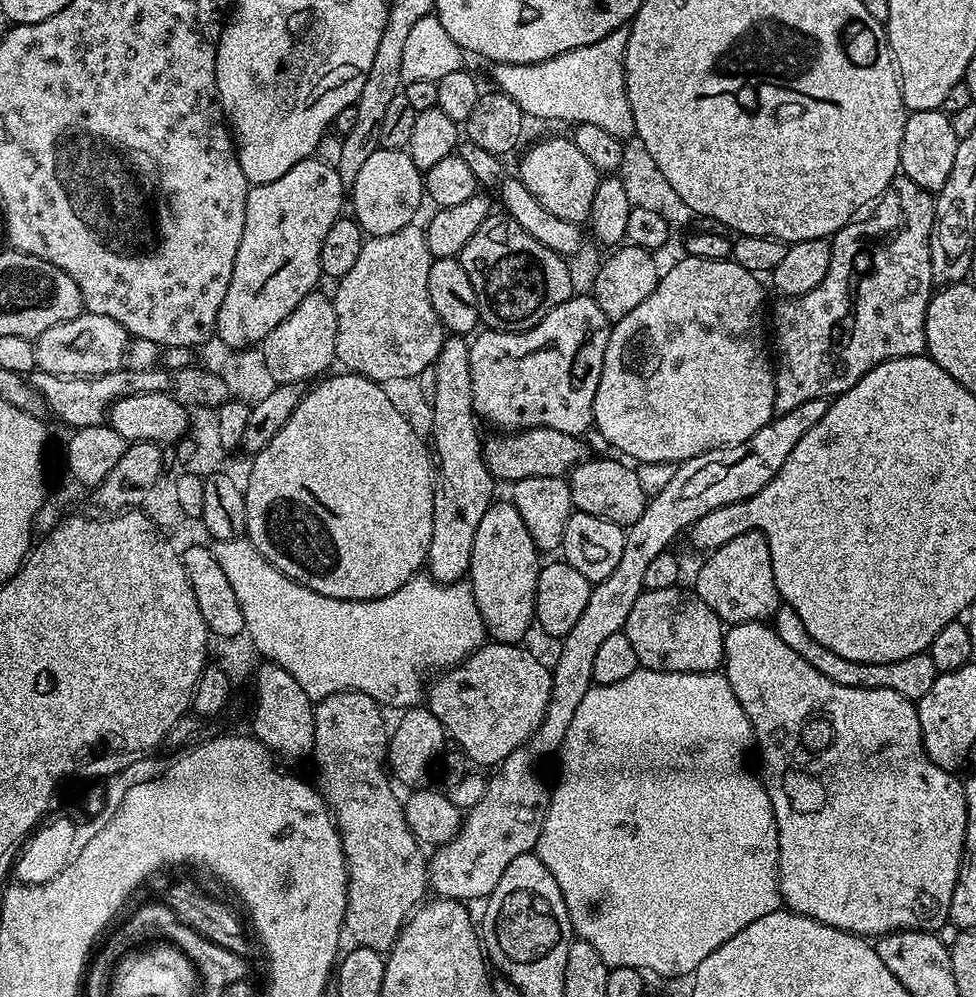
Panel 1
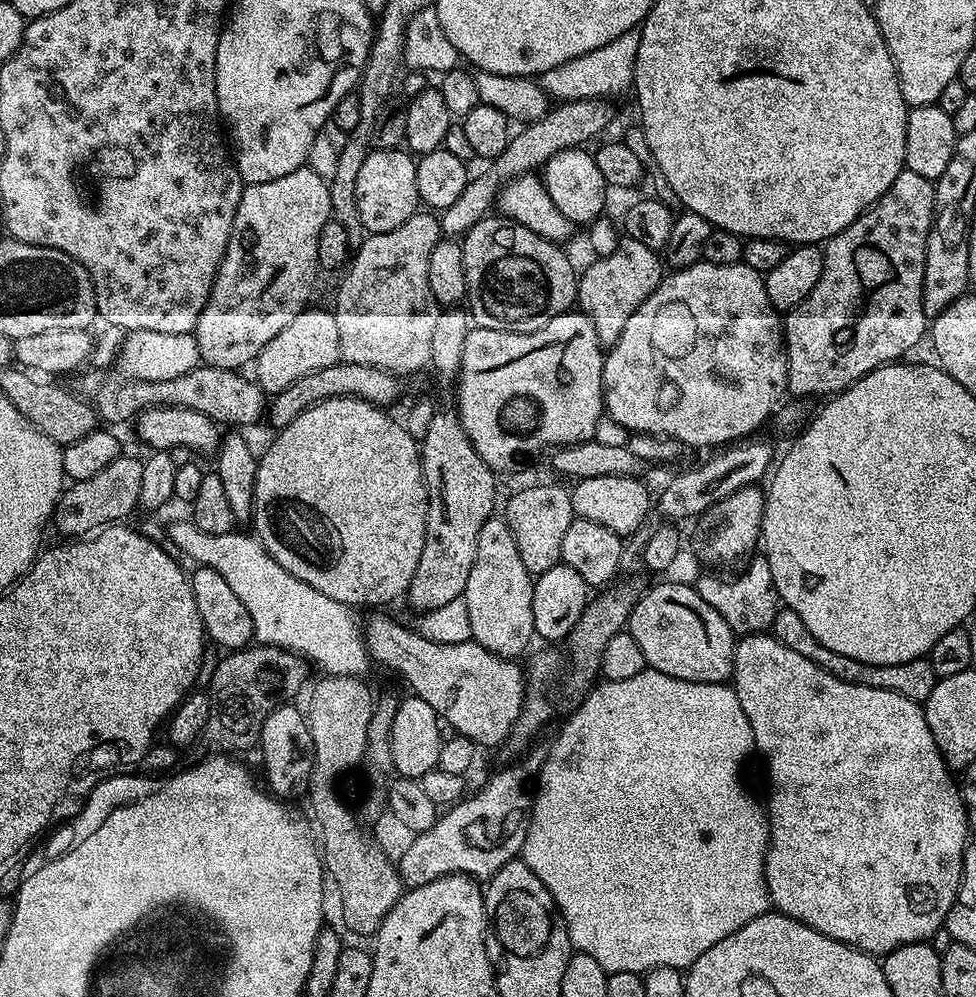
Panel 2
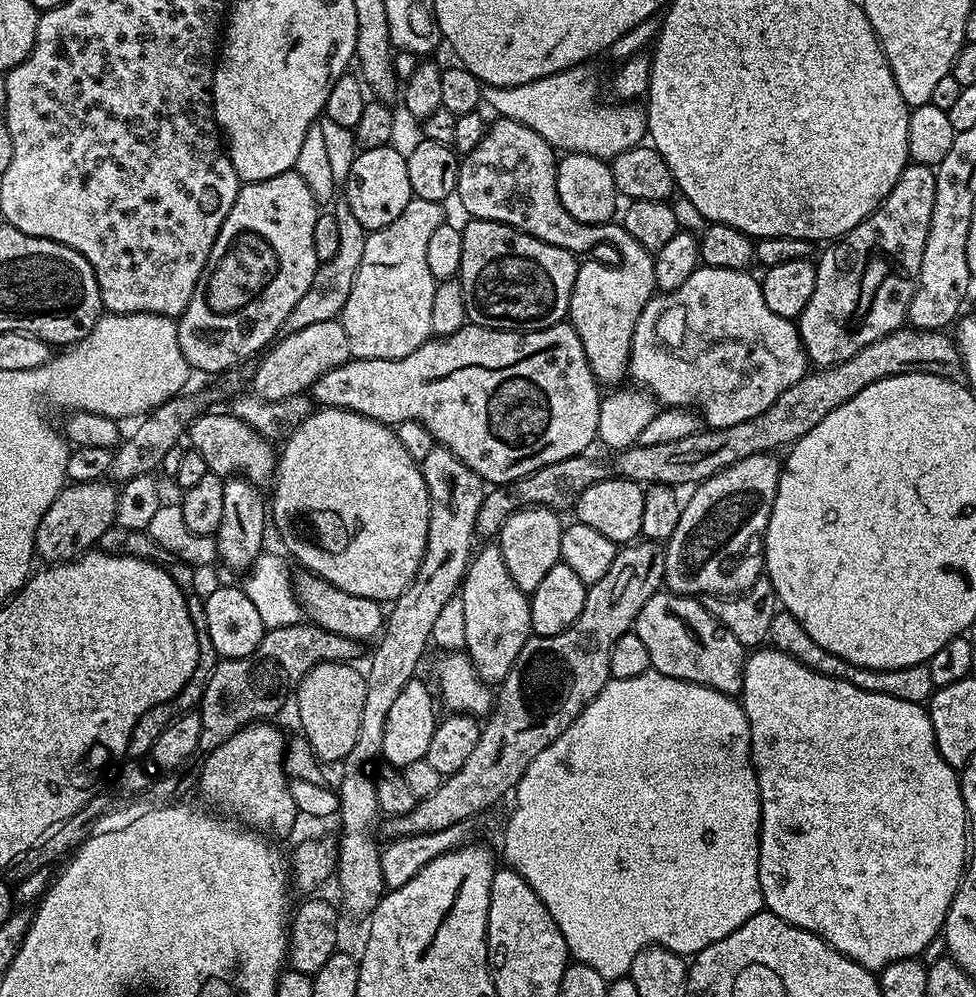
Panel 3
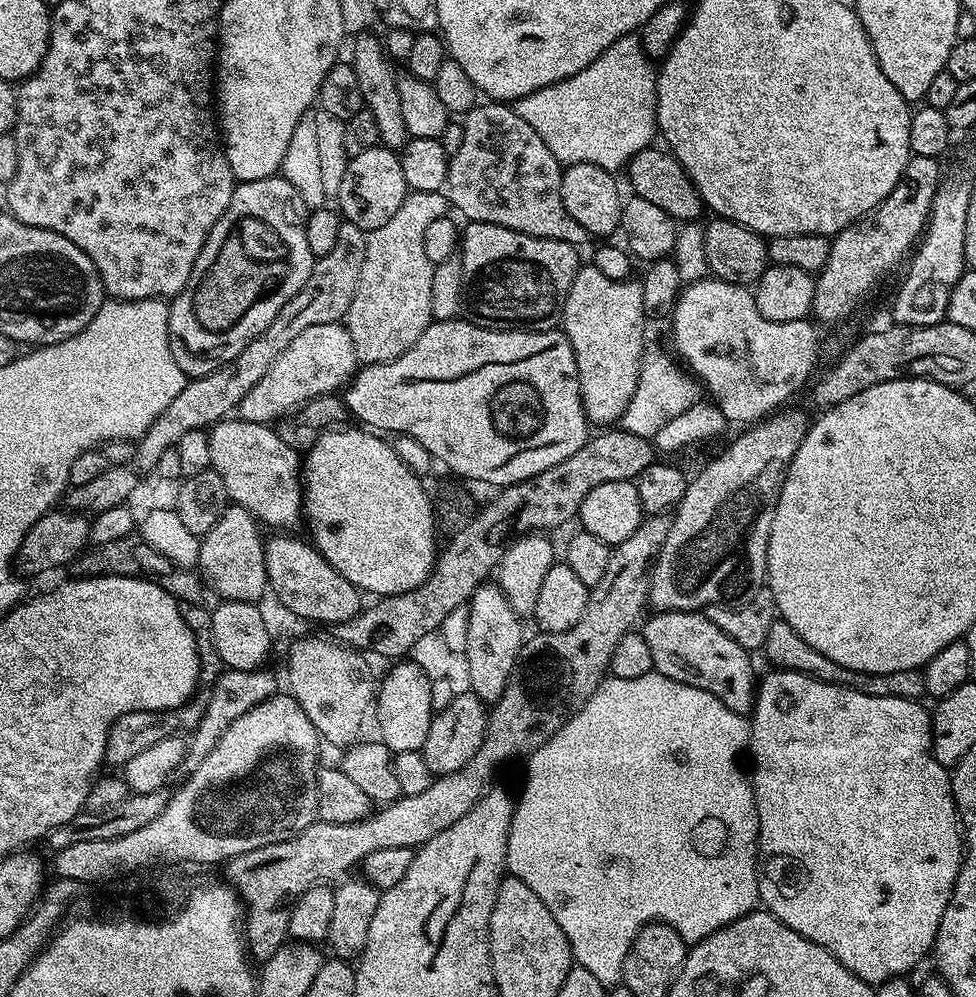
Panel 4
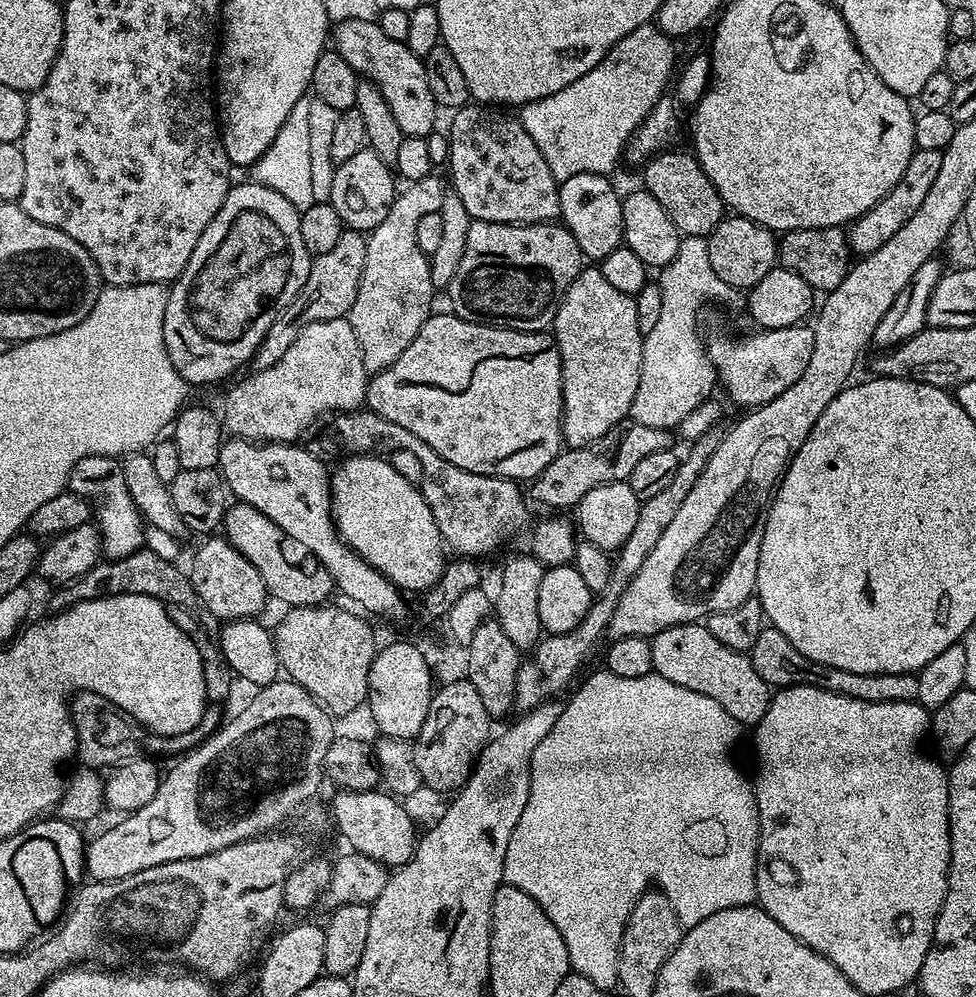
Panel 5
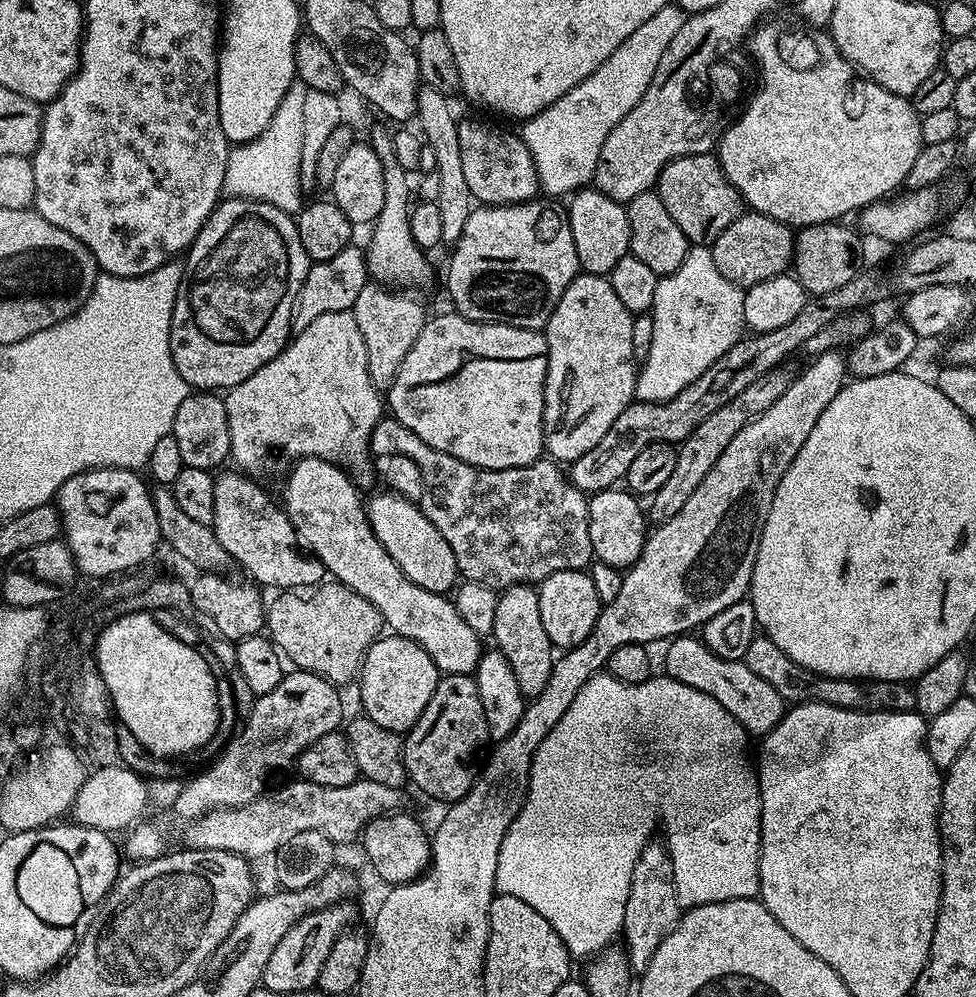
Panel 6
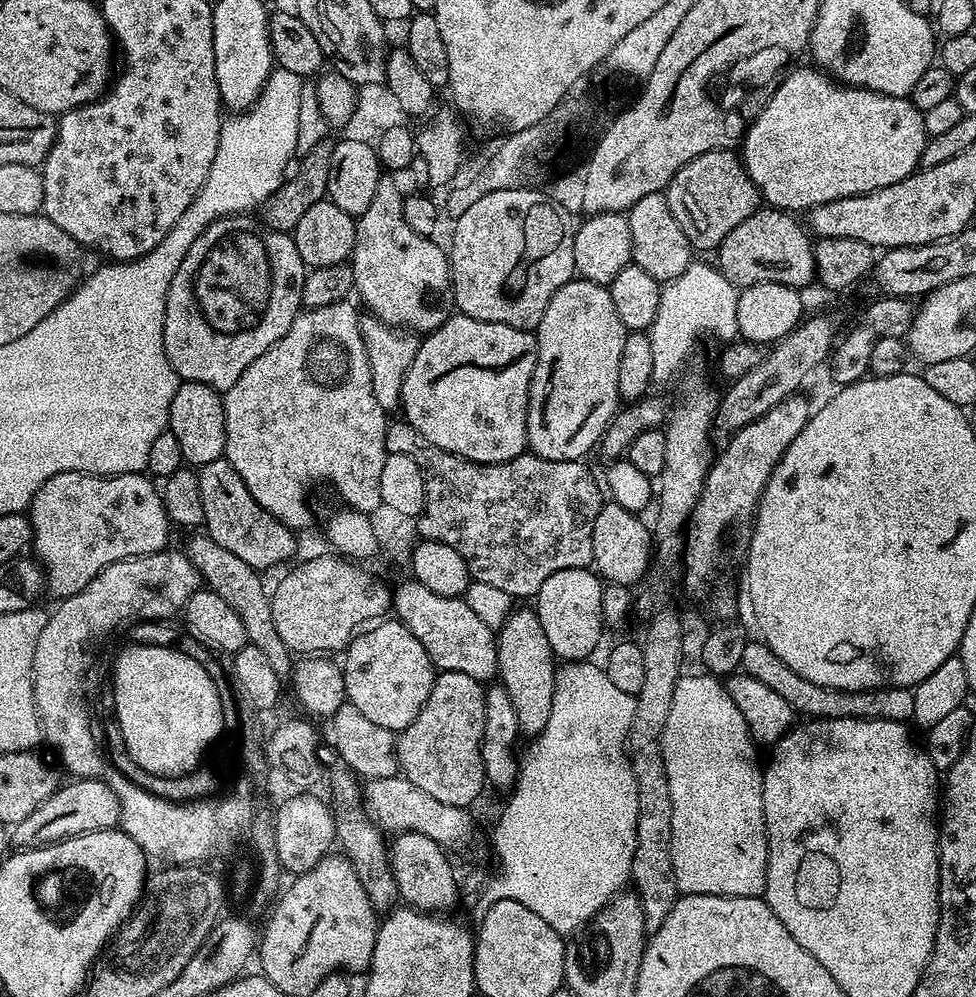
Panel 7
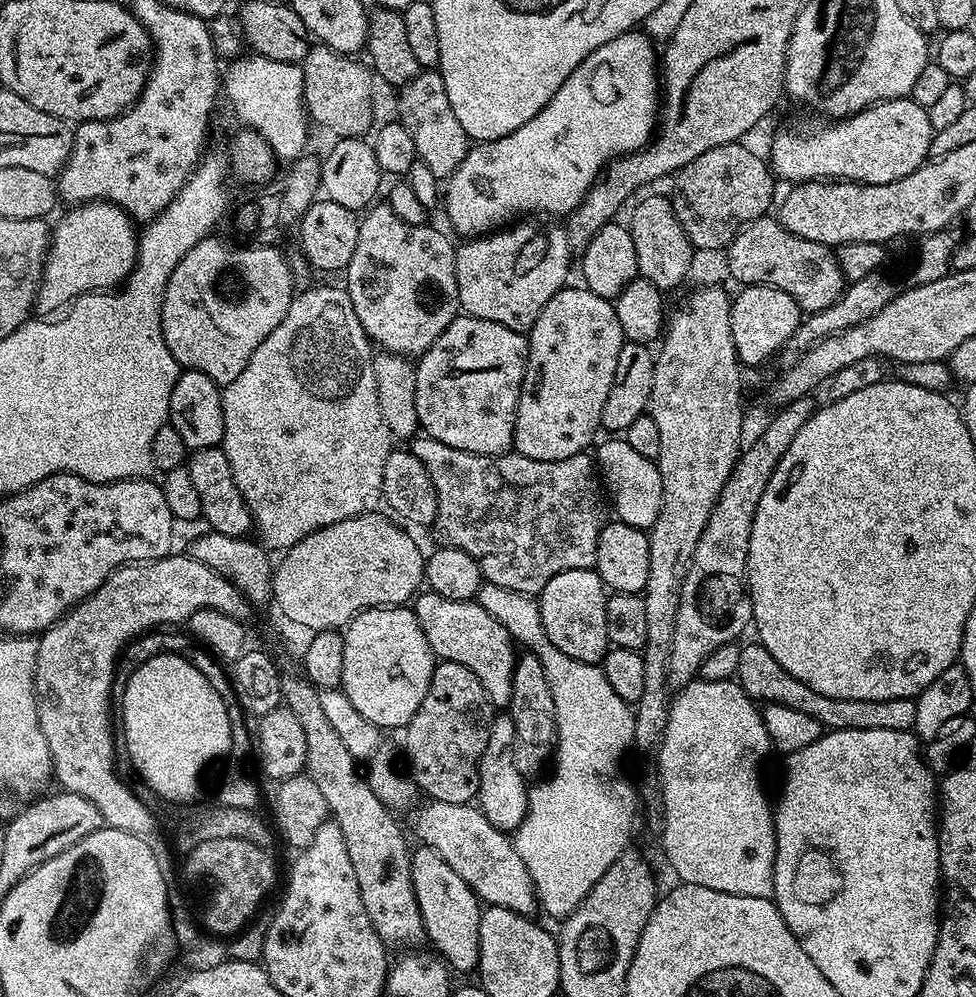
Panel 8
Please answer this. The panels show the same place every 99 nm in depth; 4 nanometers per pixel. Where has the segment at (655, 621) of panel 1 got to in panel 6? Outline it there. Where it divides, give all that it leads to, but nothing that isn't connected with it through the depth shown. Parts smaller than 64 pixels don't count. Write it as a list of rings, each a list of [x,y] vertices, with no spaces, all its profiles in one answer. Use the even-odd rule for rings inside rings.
[[[696,634],[675,637],[668,646],[664,652],[663,671],[666,675],[686,686],[694,686],[694,690],[702,690],[702,694],[710,694],[710,698],[722,702],[722,706],[734,714],[745,732],[762,738],[774,730],[778,722],[782,722],[786,711],[786,701],[782,694],[778,694],[770,682],[758,678],[758,674],[754,674],[754,670],[750,670],[750,666],[746,666],[743,660],[718,658],[718,654],[708,649],[703,639]]]

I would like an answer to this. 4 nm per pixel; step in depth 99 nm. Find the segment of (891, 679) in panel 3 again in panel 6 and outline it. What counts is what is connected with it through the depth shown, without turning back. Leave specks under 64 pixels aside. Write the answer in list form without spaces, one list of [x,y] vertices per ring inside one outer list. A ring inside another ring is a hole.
[[[763,634],[756,635],[750,642],[743,661],[746,666],[750,666],[750,670],[754,670],[754,674],[758,674],[758,678],[770,682],[770,686],[774,686],[774,690],[778,690],[778,694],[782,694],[782,698],[792,704],[805,704],[809,700],[810,702],[826,702],[826,706],[838,706],[842,710],[858,710],[859,712],[916,711],[916,689],[911,683],[902,680],[890,682],[889,680],[851,680],[850,678],[823,676],[806,670],[806,666],[798,666],[794,658],[789,658],[782,650],[778,650],[778,646],[774,646],[774,642],[770,642],[770,638]]]

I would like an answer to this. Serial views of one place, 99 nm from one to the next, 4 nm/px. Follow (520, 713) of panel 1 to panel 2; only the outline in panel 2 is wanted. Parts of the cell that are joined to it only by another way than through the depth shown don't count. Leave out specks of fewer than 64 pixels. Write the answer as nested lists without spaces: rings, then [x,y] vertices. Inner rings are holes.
[[[372,614],[372,616],[363,625],[362,631],[364,633],[364,642],[368,645],[368,654],[373,661],[376,660],[380,664],[385,664],[388,668],[393,668],[394,671],[400,672],[401,676],[404,678],[405,682],[409,684],[411,695],[422,698],[422,702],[430,702],[430,706],[434,711],[436,711],[437,716],[440,717],[441,721],[445,725],[448,724],[453,729],[453,733],[462,735],[466,737],[467,740],[472,740],[477,746],[483,746],[484,744],[488,748],[492,748],[495,744],[500,744],[503,740],[507,741],[511,737],[512,729],[516,726],[516,720],[520,717],[520,711],[524,709],[524,685],[526,683],[526,672],[523,667],[520,668],[515,659],[506,656],[496,656],[490,650],[483,648],[481,644],[476,643],[475,640],[467,640],[466,642],[454,642],[453,644],[443,644],[442,642],[434,642],[433,640],[427,640],[426,637],[421,636],[419,631],[412,630],[412,632],[407,632],[398,621],[392,616],[376,616],[380,614]]]

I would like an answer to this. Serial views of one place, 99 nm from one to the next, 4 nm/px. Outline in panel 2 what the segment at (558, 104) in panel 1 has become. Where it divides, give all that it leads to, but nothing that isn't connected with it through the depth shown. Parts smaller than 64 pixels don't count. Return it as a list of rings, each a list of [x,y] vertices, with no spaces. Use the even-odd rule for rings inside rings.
[[[631,28],[625,34],[614,38],[613,42],[606,42],[606,46],[598,46],[598,50],[590,50],[590,54],[582,54],[578,58],[570,58],[570,62],[562,62],[562,66],[554,66],[554,70],[539,77],[538,83],[535,79],[526,76],[507,76],[477,71],[474,75],[474,82],[478,86],[478,98],[481,104],[494,106],[494,110],[502,110],[502,114],[506,114],[509,121],[520,120],[521,125],[529,124],[546,115],[550,107],[548,96],[553,96],[553,101],[556,102],[603,101],[605,98],[612,98],[608,96],[631,89],[640,42],[639,28]],[[536,84],[541,84],[545,93],[540,92]]]

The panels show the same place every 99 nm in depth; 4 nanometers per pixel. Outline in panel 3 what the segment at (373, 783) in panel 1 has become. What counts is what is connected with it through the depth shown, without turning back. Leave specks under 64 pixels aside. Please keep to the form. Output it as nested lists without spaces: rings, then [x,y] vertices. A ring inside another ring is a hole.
[[[327,660],[324,664],[315,664],[303,680],[294,689],[294,708],[300,719],[303,739],[311,746],[315,759],[343,761],[354,742],[358,742],[358,725],[362,723],[362,705],[366,703],[367,679],[348,662]]]

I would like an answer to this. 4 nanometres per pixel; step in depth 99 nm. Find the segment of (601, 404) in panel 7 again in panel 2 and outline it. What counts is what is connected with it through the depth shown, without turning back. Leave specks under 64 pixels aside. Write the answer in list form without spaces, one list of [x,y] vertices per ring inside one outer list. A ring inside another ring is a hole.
[[[622,242],[614,250],[614,254],[596,256],[593,264],[585,272],[581,271],[578,276],[576,304],[579,311],[584,312],[586,318],[590,318],[590,322],[594,322],[594,330],[604,346],[618,342],[618,334],[622,334],[622,324],[626,319],[625,314],[638,310],[638,306],[642,306],[642,302],[646,302],[646,298],[654,294],[662,279],[662,272],[659,272],[662,260],[657,249],[643,249],[642,255],[648,259],[649,268],[649,272],[643,272],[634,261],[628,260],[627,247],[629,248],[629,245]]]

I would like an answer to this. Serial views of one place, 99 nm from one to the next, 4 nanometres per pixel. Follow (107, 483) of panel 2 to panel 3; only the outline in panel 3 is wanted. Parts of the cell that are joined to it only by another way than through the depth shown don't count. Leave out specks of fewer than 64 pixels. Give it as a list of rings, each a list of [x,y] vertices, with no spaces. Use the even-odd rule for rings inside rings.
[[[85,480],[69,483],[58,494],[58,498],[54,498],[50,510],[42,514],[36,535],[35,555],[39,559],[41,556],[49,565],[63,564],[66,560],[83,556],[93,546],[99,545],[102,534],[106,534],[106,530],[117,523],[119,496],[117,485],[112,482]]]

